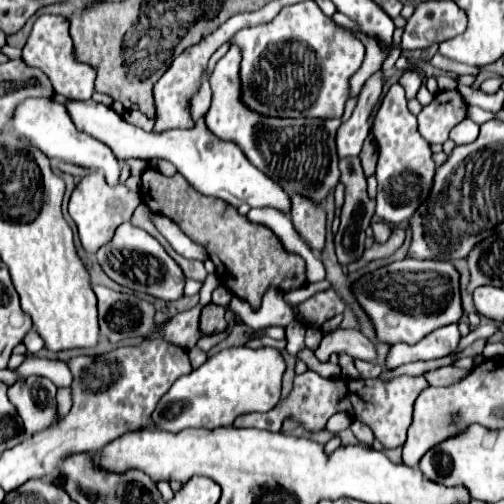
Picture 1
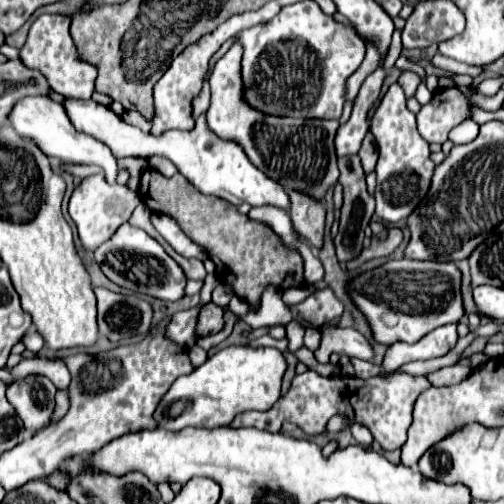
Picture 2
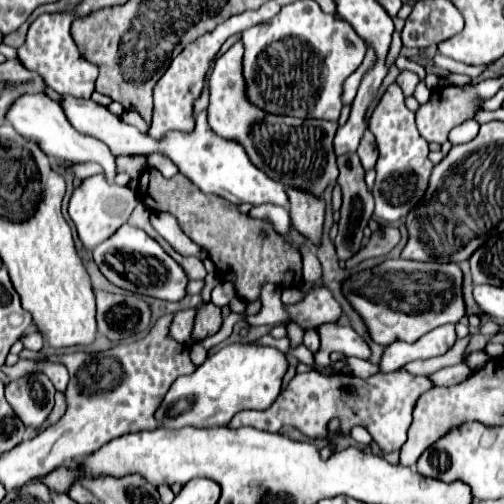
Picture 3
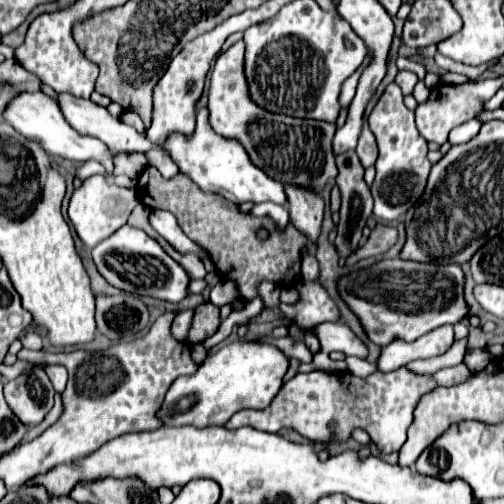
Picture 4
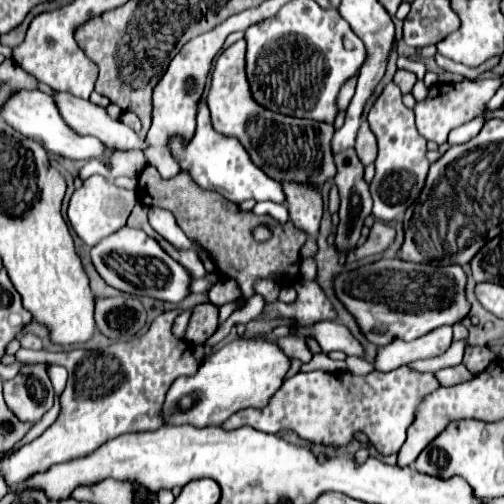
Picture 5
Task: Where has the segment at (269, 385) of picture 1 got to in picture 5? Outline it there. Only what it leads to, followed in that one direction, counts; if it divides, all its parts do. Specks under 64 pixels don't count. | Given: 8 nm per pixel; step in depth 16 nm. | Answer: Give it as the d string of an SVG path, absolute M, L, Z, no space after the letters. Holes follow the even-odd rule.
M262 336L234 340L210 354L194 376L182 376L170 386L160 416L166 426L222 426L238 410L268 406L270 398L282 386L288 368L290 360L286 354Z

